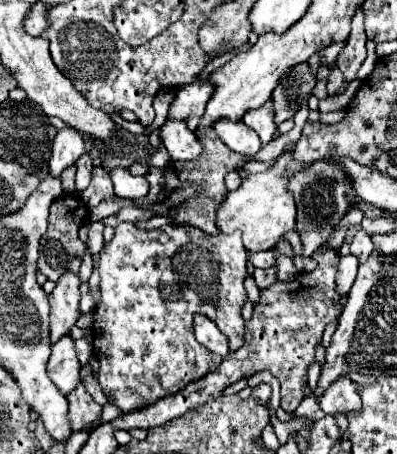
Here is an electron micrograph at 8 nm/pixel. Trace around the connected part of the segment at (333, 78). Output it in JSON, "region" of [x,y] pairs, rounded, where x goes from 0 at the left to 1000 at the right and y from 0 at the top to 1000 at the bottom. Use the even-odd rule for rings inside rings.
{"region":[[[836,150],[836,154],[831,154],[824,183],[826,209],[841,211],[856,196],[856,189],[861,189],[861,181],[866,181],[866,167],[861,159],[854,154],[854,150]]]}

